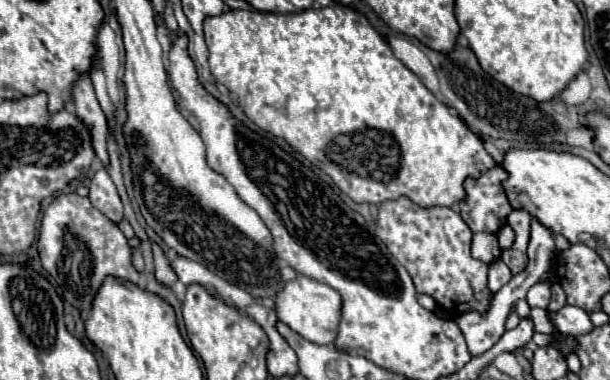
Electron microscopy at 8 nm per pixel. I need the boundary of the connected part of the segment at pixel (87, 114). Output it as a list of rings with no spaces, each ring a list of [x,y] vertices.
[[[79,74],[79,78],[73,82],[71,88],[71,96],[73,96],[73,104],[75,104],[75,112],[77,116],[89,126],[91,136],[93,136],[93,148],[95,154],[103,160],[103,164],[107,164],[109,156],[107,156],[107,126],[105,126],[105,114],[95,98],[93,92],[93,84],[89,74]]]

